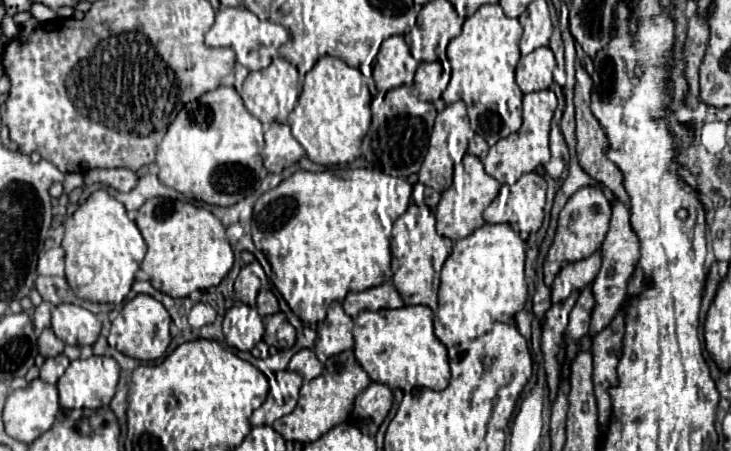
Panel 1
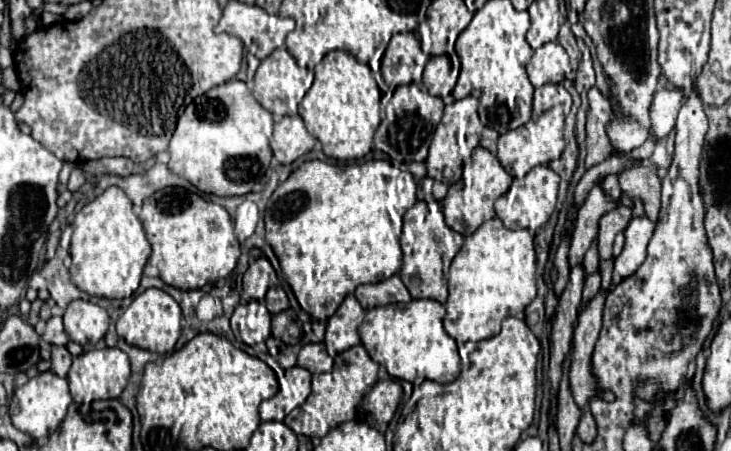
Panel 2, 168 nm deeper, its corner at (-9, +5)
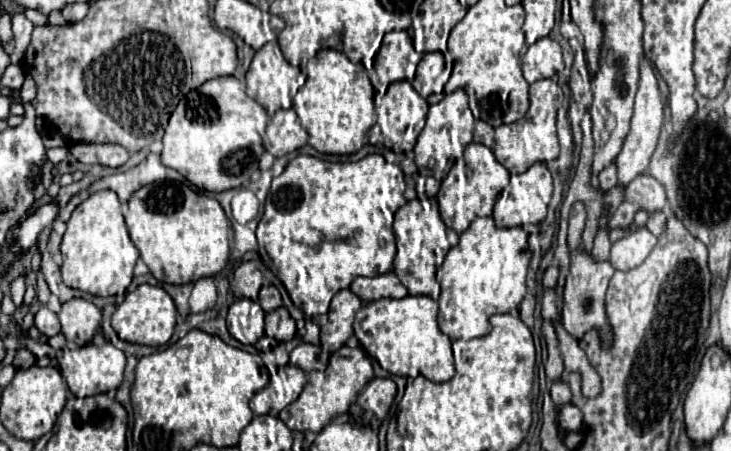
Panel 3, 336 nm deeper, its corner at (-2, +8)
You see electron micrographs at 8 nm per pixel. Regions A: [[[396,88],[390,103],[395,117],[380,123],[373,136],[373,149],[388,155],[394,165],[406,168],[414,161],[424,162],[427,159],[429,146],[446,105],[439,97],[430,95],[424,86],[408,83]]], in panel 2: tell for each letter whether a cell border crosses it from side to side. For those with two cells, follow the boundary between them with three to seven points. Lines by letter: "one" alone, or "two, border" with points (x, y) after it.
A: one

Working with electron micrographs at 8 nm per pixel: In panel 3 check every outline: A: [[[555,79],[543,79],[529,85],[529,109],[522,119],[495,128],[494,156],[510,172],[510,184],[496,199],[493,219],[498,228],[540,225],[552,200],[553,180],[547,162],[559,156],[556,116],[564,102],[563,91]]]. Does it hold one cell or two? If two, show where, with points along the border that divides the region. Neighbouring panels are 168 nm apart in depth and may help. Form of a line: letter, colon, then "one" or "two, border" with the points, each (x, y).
A: two, border (545, 163), (536, 161), (524, 171), (511, 175)

